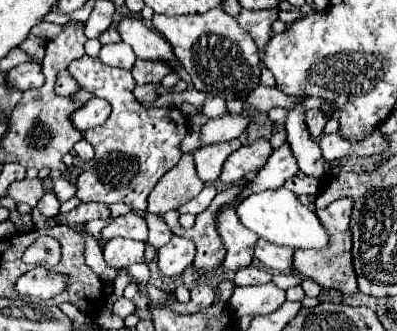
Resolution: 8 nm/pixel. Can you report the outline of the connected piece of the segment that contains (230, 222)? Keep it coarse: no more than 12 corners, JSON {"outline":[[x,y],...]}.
{"outline":[[223,208],[217,230],[227,248],[223,266],[241,270],[251,266],[253,232],[235,208]]}

